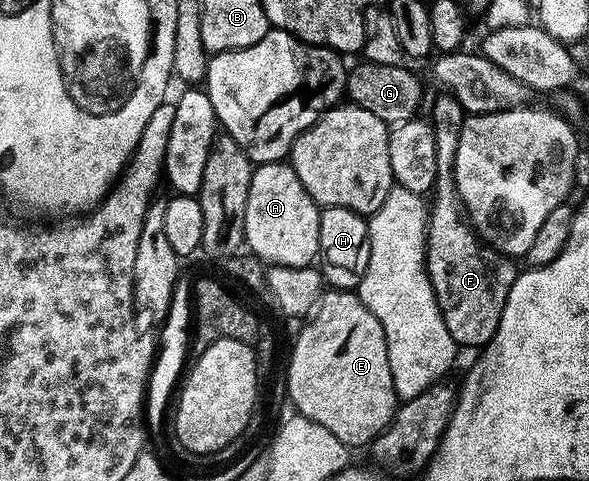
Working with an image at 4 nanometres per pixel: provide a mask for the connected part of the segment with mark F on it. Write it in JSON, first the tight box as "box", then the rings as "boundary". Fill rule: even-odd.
{"box":[427,93,517,349],"boundary":[[[439,93],[431,103],[429,122],[433,141],[437,141],[437,177],[433,188],[435,200],[430,200],[427,221],[427,272],[445,329],[449,329],[455,344],[460,348],[482,349],[493,333],[497,333],[509,289],[513,289],[517,267],[511,264],[514,262],[508,256],[488,247],[476,235],[455,188],[453,165],[464,118],[463,106],[449,94]]]}

